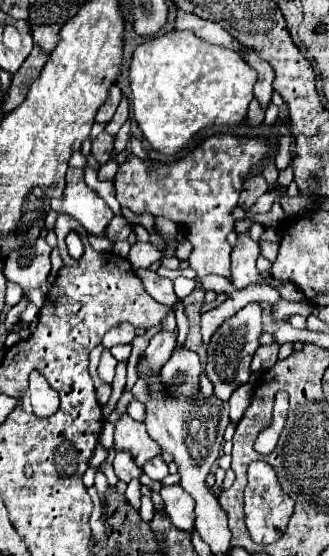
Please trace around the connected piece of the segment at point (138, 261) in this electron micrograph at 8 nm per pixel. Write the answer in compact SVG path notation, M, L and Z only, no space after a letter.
M136 242L129 251L128 260L134 269L147 269L152 263L162 259L170 258L175 254L175 248L167 245L165 250L159 250L150 243Z

